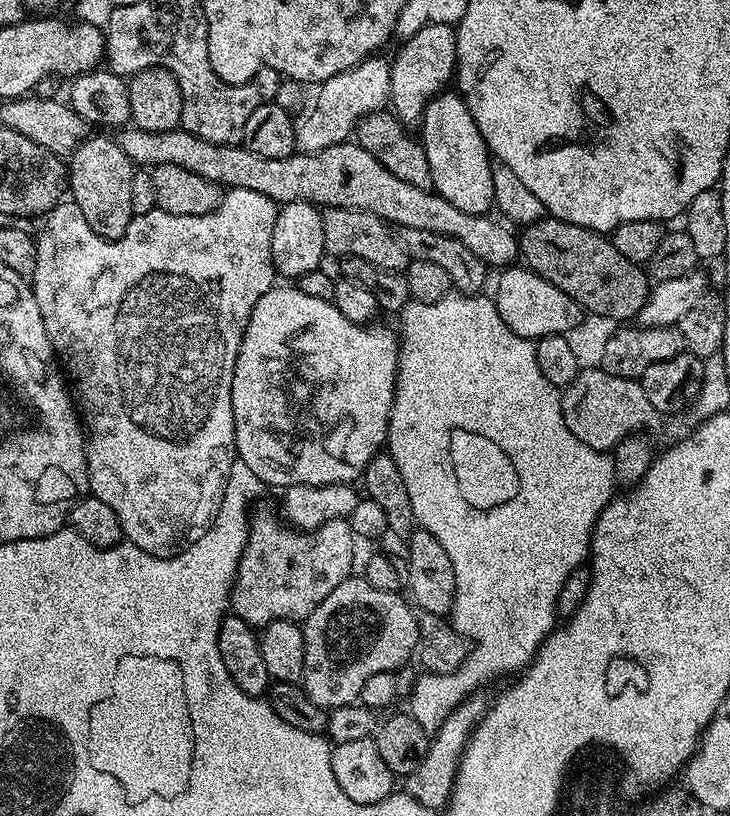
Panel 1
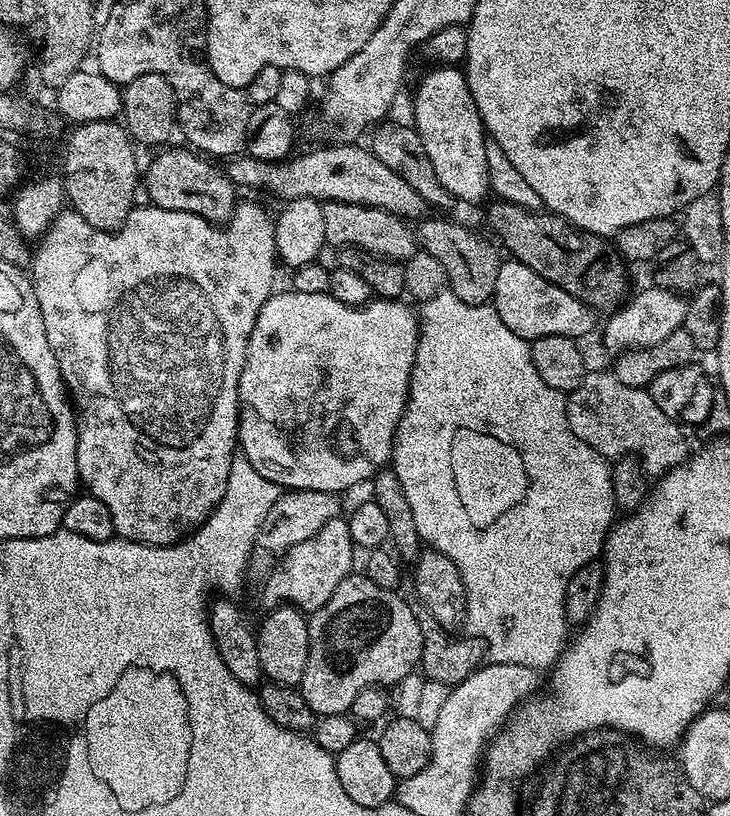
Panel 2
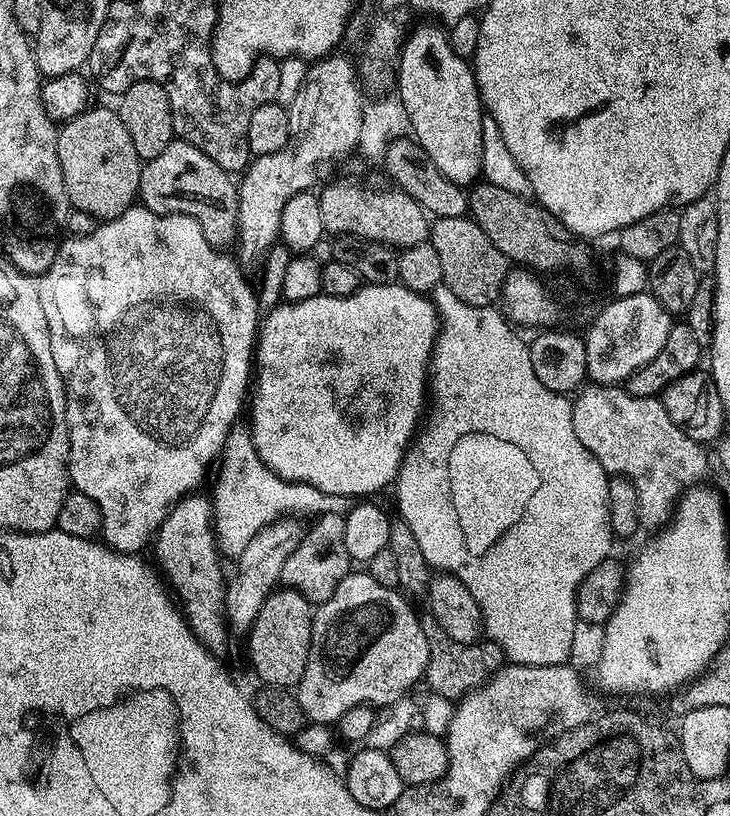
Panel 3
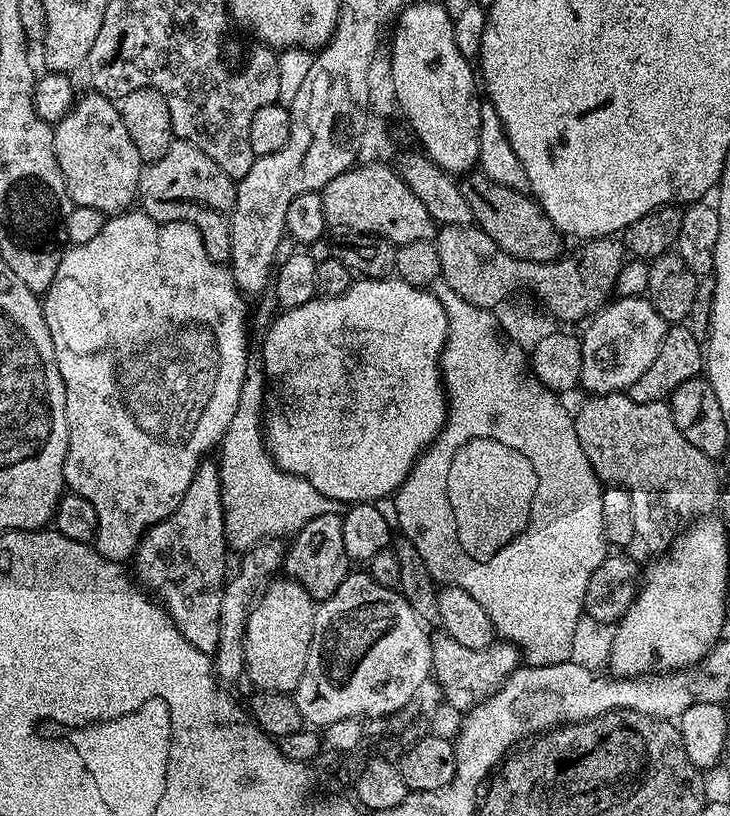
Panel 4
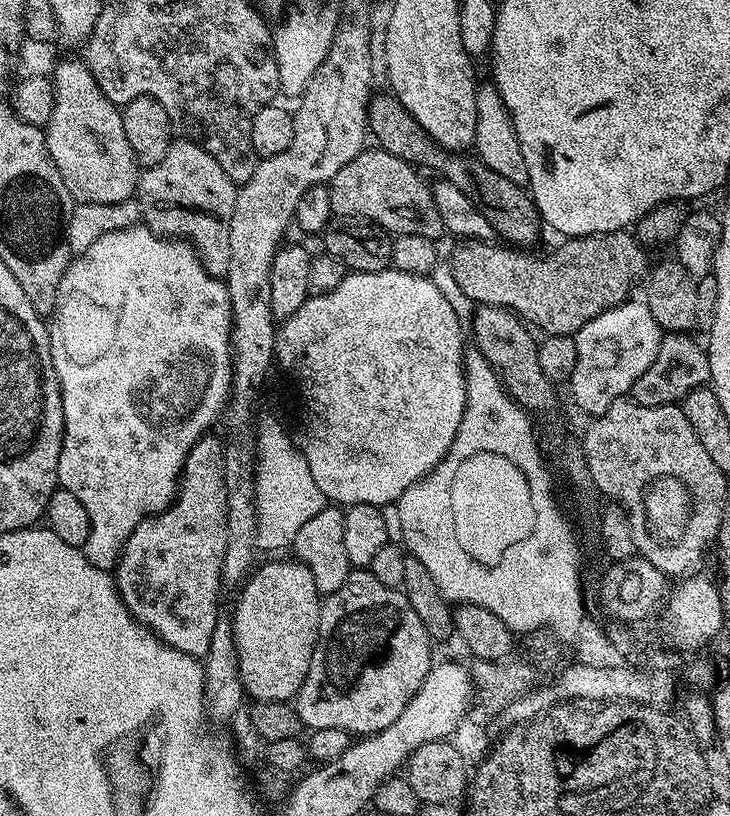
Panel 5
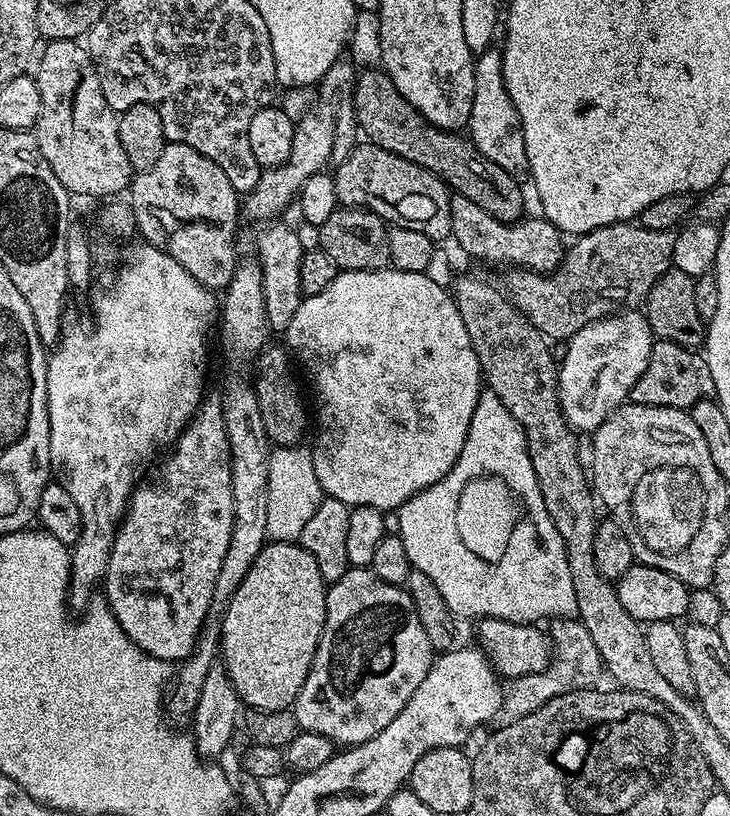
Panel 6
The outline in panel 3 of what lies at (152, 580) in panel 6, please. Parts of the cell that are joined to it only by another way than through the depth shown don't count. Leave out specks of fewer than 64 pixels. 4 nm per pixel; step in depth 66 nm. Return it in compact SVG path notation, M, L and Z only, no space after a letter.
M200 495L185 497L172 507L171 514L164 519L154 537L154 549L160 559L159 569L166 575L167 581L170 584L172 582L174 592L176 587L178 600L180 595L179 603L193 634L208 647L213 656L224 658L228 643L234 639L224 614L226 572L224 576L220 569L222 557L216 547L213 501Z

